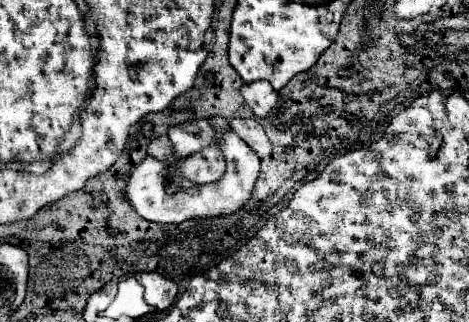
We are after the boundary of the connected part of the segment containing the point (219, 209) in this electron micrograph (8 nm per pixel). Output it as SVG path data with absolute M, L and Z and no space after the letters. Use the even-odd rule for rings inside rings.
M232 130L222 136L222 150L226 154L226 164L228 164L226 174L220 178L220 182L202 184L202 186L186 186L186 182L180 176L172 176L172 174L170 178L166 178L166 162L146 156L142 164L134 166L134 170L126 176L126 186L124 186L126 198L144 220L162 222L162 224L180 224L190 218L214 218L214 216L232 214L250 198L254 182L260 172L260 158Z

